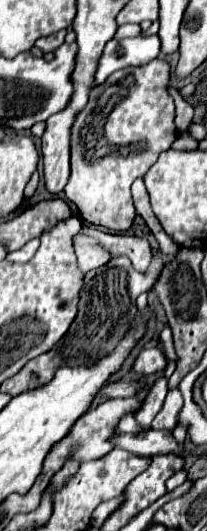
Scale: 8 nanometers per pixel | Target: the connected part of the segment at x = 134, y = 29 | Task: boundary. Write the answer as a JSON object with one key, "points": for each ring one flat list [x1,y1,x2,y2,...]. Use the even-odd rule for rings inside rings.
{"points":[[124,24,118,28,114,38,120,40,120,38,132,38,132,36,140,36,140,34,142,34,140,24]]}

